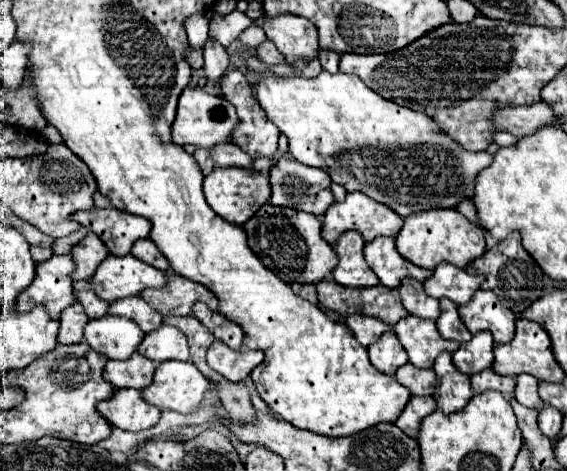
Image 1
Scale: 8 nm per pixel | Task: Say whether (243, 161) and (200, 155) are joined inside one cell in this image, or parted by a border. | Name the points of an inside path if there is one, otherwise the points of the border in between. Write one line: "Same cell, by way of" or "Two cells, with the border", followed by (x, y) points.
Two cells, with the border (209, 149), (209, 152), (211, 153), (213, 160), (215, 161), (216, 167)

